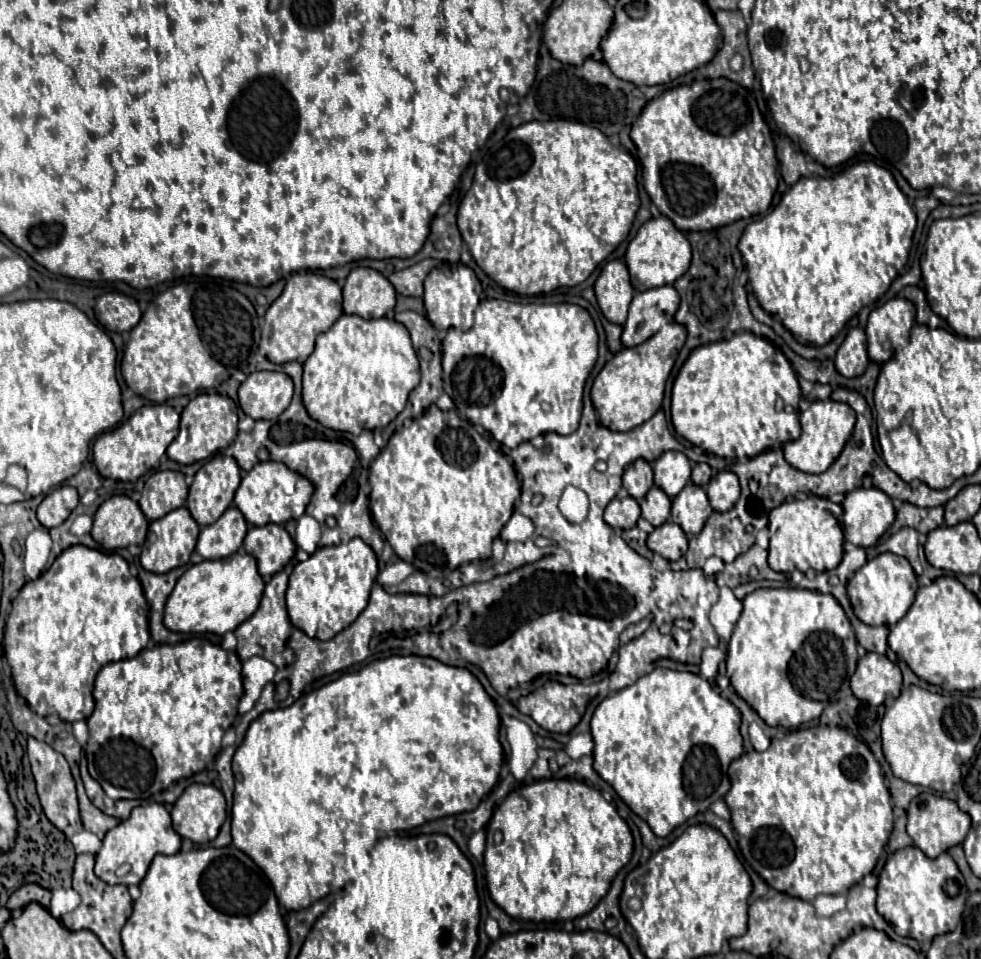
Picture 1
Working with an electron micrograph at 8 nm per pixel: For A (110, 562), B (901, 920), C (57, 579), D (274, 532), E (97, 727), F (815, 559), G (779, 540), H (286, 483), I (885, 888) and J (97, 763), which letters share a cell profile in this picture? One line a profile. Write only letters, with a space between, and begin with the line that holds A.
A C
B I
D
E J
F G
H

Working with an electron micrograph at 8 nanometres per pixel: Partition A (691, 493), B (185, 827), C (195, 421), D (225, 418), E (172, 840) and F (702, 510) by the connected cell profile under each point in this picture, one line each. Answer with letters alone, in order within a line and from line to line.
A F
B
C D
E

